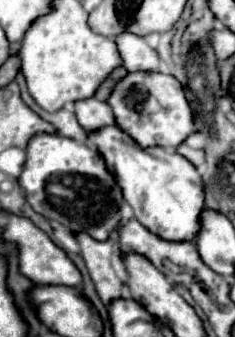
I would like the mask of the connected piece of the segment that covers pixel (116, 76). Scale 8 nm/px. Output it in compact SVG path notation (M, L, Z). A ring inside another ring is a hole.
M118 68L118 70L116 70L116 72L114 72L114 74L104 82L104 84L100 84L100 88L98 88L98 92L96 92L96 98L106 102L106 100L110 98L110 94L112 94L112 88L114 88L114 86L116 86L116 84L126 76L126 74L128 74L128 72L126 72L124 68Z

